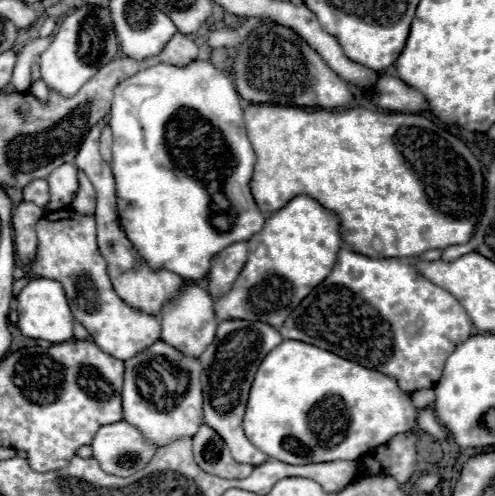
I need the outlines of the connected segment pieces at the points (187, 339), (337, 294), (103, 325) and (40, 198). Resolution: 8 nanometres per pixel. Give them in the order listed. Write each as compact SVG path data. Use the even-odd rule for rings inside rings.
M186 283L180 295L168 301L162 309L162 339L168 341L168 345L172 345L174 349L180 349L180 353L184 353L186 357L200 357L200 353L204 353L204 349L214 341L216 327L218 323L214 313L214 301L198 285Z
M348 247L338 251L332 273L290 313L280 327L284 339L298 339L368 369L398 379L402 391L434 387L444 361L472 333L464 307L446 289L424 279L402 259L372 259Z
M72 209L46 213L36 225L36 235L38 249L32 273L62 283L74 319L86 327L104 353L128 361L128 357L136 357L140 349L148 349L152 341L160 339L160 321L154 315L130 309L114 293L106 273L106 261L96 245L96 221L92 215L78 215Z
M36 179L36 181L28 183L22 189L22 195L24 195L24 201L30 201L30 203L44 207L48 203L48 183L46 183L46 179Z

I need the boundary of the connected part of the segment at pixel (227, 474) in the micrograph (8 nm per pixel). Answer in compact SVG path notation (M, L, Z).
M202 425L194 435L194 461L206 473L224 479L242 479L248 477L254 469L252 465L236 463L222 437L208 425Z

